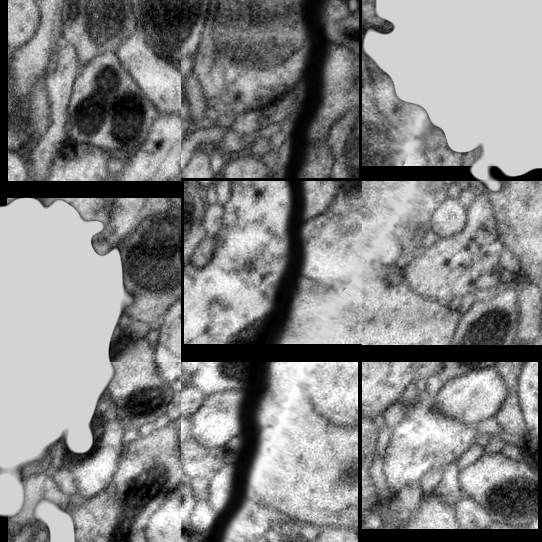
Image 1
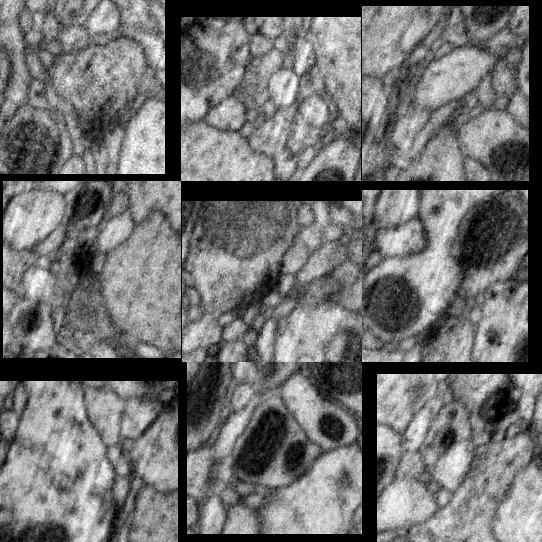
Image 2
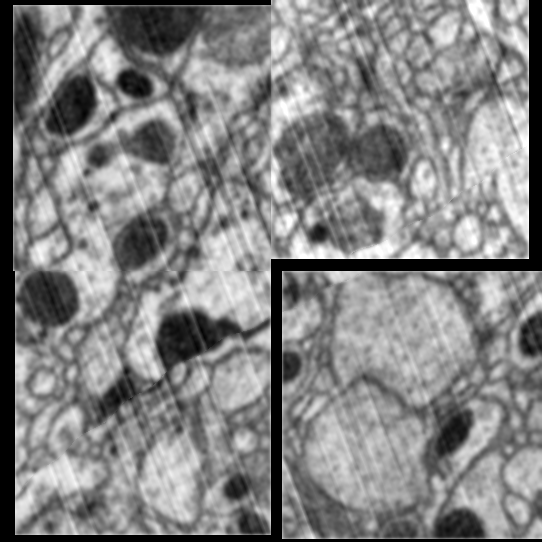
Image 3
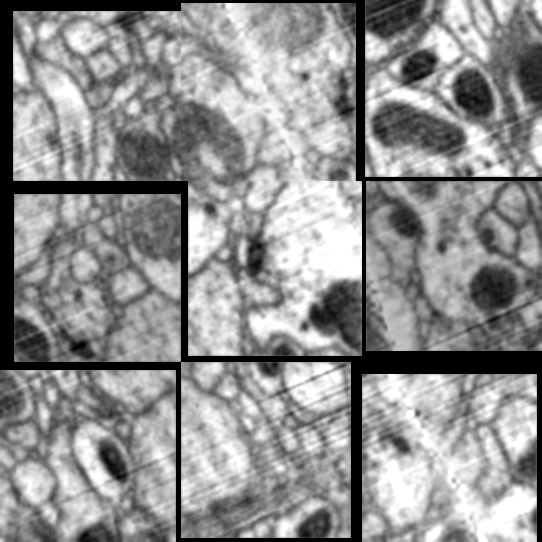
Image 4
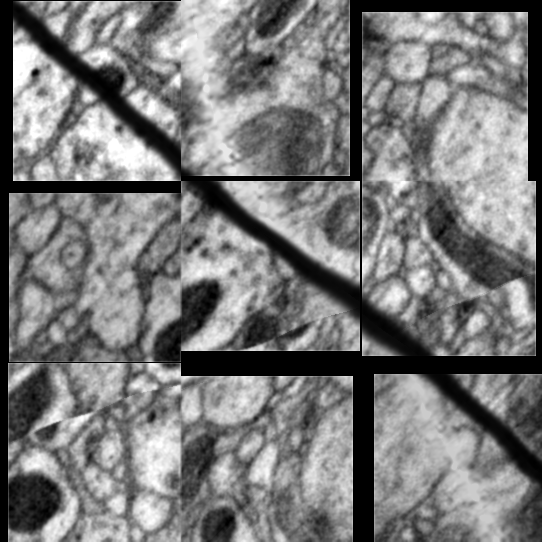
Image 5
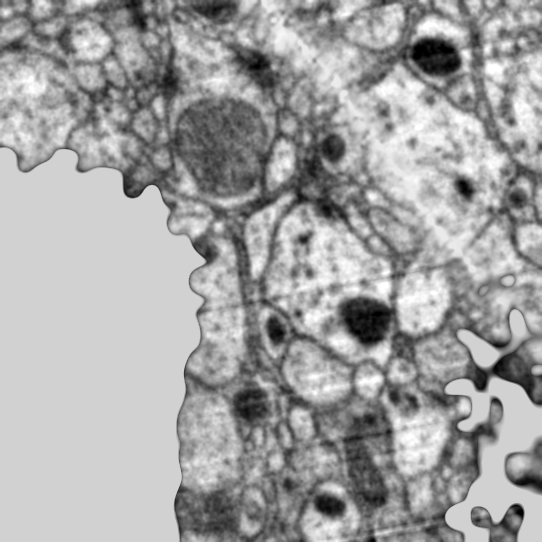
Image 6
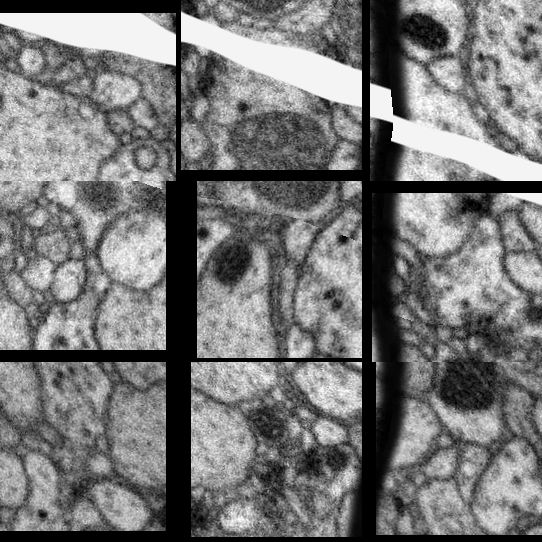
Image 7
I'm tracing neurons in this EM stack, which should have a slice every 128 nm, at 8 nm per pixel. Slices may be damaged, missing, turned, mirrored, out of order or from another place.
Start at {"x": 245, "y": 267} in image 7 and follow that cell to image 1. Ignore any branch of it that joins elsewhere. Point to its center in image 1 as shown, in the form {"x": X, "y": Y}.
{"x": 361, "y": 326}

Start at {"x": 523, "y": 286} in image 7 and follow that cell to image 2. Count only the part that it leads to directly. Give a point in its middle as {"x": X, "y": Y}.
{"x": 400, "y": 203}

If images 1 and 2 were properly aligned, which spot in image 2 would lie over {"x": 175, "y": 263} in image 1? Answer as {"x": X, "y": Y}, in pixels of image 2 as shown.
{"x": 498, "y": 243}

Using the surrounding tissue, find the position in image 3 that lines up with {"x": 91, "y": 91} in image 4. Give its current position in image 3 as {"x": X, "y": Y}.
{"x": 429, "y": 86}

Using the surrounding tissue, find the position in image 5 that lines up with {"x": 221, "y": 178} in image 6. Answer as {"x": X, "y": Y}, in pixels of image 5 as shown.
{"x": 276, "y": 185}

